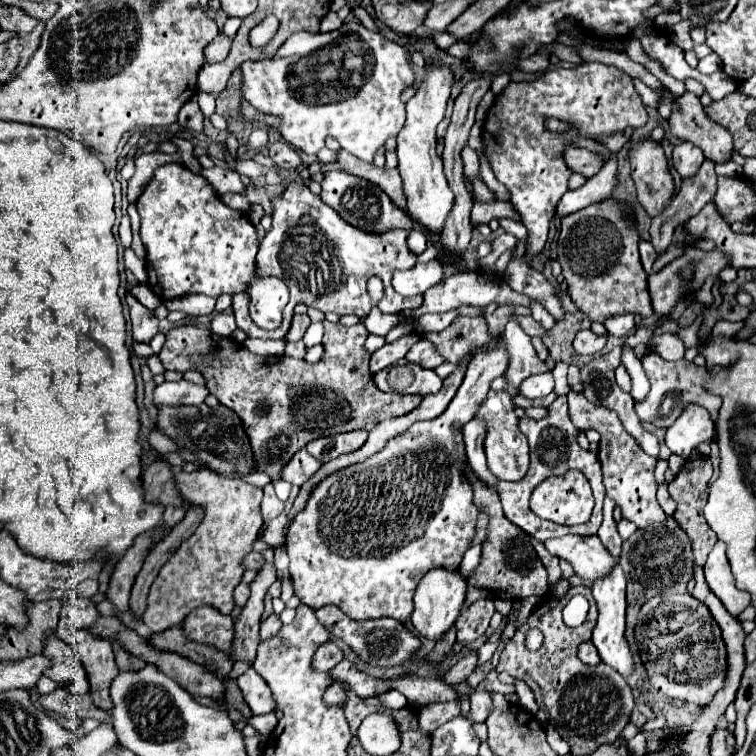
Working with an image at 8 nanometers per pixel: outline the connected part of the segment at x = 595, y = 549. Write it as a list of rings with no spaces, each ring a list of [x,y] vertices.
[[[568,534],[562,538],[554,538],[550,542],[544,542],[544,546],[552,556],[570,562],[574,572],[586,580],[606,576],[610,568],[616,564],[614,558],[602,546],[598,536]]]

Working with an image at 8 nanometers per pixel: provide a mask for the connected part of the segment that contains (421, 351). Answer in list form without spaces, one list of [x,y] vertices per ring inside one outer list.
[[[424,340],[424,342],[418,342],[416,346],[410,348],[410,354],[406,354],[406,360],[408,362],[416,362],[420,366],[426,366],[426,368],[436,368],[440,364],[444,364],[446,360],[438,354],[438,350],[434,348],[432,342]]]

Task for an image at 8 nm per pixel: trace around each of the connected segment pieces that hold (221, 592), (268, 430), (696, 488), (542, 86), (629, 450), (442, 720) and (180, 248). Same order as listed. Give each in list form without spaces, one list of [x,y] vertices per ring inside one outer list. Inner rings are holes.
[[[206,468],[194,472],[174,474],[176,488],[180,496],[190,504],[204,510],[204,518],[196,532],[180,544],[176,554],[162,566],[158,578],[154,580],[148,606],[142,616],[144,624],[152,632],[162,632],[170,626],[182,624],[186,614],[202,604],[210,604],[222,614],[230,614],[234,608],[232,590],[240,584],[244,566],[242,558],[252,550],[258,530],[262,526],[260,500],[262,488],[252,486],[244,480],[232,480],[218,476]]]
[[[324,320],[322,324],[324,324],[324,340],[322,340],[324,358],[318,364],[308,364],[306,360],[286,360],[286,356],[270,356],[270,358],[256,356],[248,352],[246,348],[242,348],[238,342],[230,338],[220,338],[218,334],[196,324],[172,328],[166,334],[166,344],[160,352],[160,360],[166,370],[186,372],[188,362],[194,360],[196,370],[202,372],[202,376],[206,378],[206,386],[210,394],[216,396],[220,404],[228,406],[240,416],[252,444],[258,470],[270,474],[272,480],[280,478],[282,466],[298,450],[302,450],[310,440],[316,440],[326,434],[340,434],[340,432],[350,432],[350,430],[370,432],[380,422],[370,432],[362,448],[350,454],[342,454],[330,464],[324,464],[322,470],[318,470],[318,474],[314,474],[314,478],[310,478],[310,482],[306,482],[300,488],[300,494],[294,500],[292,510],[288,512],[286,532],[298,514],[298,510],[302,510],[306,498],[310,498],[310,492],[314,490],[314,486],[318,486],[318,482],[326,478],[326,474],[336,474],[338,470],[344,470],[344,466],[364,462],[366,458],[378,454],[378,450],[382,450],[398,434],[406,432],[414,422],[438,418],[448,408],[450,400],[460,388],[466,366],[468,366],[466,362],[460,362],[460,368],[444,380],[442,390],[436,394],[424,396],[424,400],[422,396],[384,394],[374,386],[372,374],[368,370],[370,354],[362,350],[364,340],[368,336],[368,330],[364,328],[364,324],[356,324],[350,328],[342,326],[340,322],[332,324],[328,320]]]
[[[698,456],[690,462],[684,464],[684,468],[678,472],[678,476],[668,484],[668,492],[676,502],[676,512],[674,512],[674,520],[680,524],[680,528],[688,534],[690,542],[692,542],[692,550],[694,550],[694,560],[702,566],[706,562],[708,552],[712,550],[714,542],[716,542],[716,534],[714,530],[708,526],[706,518],[704,518],[704,504],[708,500],[710,494],[710,478],[712,478],[712,462],[706,456]]]
[[[588,62],[578,64],[574,68],[554,68],[548,70],[534,80],[522,80],[522,82],[510,82],[494,100],[490,106],[484,126],[482,126],[482,142],[484,142],[484,156],[498,178],[508,192],[510,192],[510,204],[520,214],[524,226],[530,232],[530,244],[526,250],[526,256],[536,256],[548,238],[548,224],[554,216],[556,202],[562,198],[562,194],[568,190],[568,178],[572,176],[572,170],[564,162],[564,150],[572,146],[572,140],[576,138],[598,138],[622,132],[624,128],[638,128],[644,126],[648,120],[648,112],[638,96],[638,92],[632,86],[632,78],[624,72],[620,72],[614,66]],[[548,118],[558,118],[566,124],[570,124],[564,132],[550,132],[546,128]]]
[[[568,394],[568,410],[570,410],[570,420],[574,426],[580,430],[594,428],[600,434],[600,446],[598,446],[598,458],[602,466],[602,476],[604,476],[604,486],[606,486],[606,496],[616,502],[616,506],[622,510],[622,518],[634,522],[638,528],[646,528],[654,522],[662,522],[668,516],[660,508],[656,500],[656,478],[654,478],[654,466],[656,458],[650,458],[644,454],[644,450],[634,442],[630,434],[626,434],[618,414],[612,410],[592,406],[582,394]]]
[[[444,702],[444,704],[428,704],[418,712],[418,730],[432,734],[438,726],[446,724],[448,720],[460,716],[458,702]]]
[[[164,164],[156,168],[154,178],[146,184],[144,192],[136,200],[136,208],[142,218],[140,236],[146,248],[148,264],[148,286],[162,300],[180,298],[186,294],[204,294],[218,298],[220,294],[238,294],[248,290],[250,294],[250,316],[260,328],[274,330],[282,322],[282,310],[288,304],[288,288],[278,278],[256,278],[256,252],[258,236],[246,214],[228,208],[214,192],[214,188],[192,174],[182,164]]]

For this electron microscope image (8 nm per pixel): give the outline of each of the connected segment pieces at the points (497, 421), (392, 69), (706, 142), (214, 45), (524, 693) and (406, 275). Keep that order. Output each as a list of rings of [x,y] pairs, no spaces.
[[[488,392],[486,400],[480,404],[476,416],[486,422],[486,438],[484,438],[484,454],[488,462],[488,470],[498,480],[520,480],[528,470],[528,442],[526,436],[518,430],[518,416],[514,414],[514,402],[508,392]]]
[[[346,24],[326,34],[296,32],[278,48],[274,58],[258,62],[248,60],[240,66],[240,70],[244,74],[244,98],[258,112],[278,114],[282,118],[282,126],[278,130],[296,150],[314,156],[320,148],[324,148],[326,136],[332,136],[340,142],[340,148],[364,162],[372,162],[376,150],[404,126],[406,110],[400,94],[414,82],[414,74],[406,62],[406,50],[400,44],[362,26],[348,28]]]
[[[686,92],[674,98],[674,110],[668,118],[670,132],[686,142],[696,144],[712,162],[726,162],[732,152],[732,136],[704,112],[700,98]]]
[[[218,34],[218,38],[214,38],[214,42],[210,42],[210,46],[206,46],[206,50],[204,50],[206,62],[208,64],[222,62],[230,52],[230,44],[232,44],[232,40],[226,34]]]
[[[514,680],[514,686],[516,686],[516,694],[518,694],[518,698],[520,698],[520,706],[524,708],[524,710],[528,710],[528,712],[536,712],[538,710],[538,706],[536,706],[536,702],[534,702],[534,694],[532,694],[532,690],[528,688],[528,684],[524,682],[524,680]]]
[[[430,260],[426,264],[416,264],[410,270],[394,272],[392,286],[402,296],[416,296],[424,294],[428,288],[432,288],[442,278],[442,268],[436,260]]]

